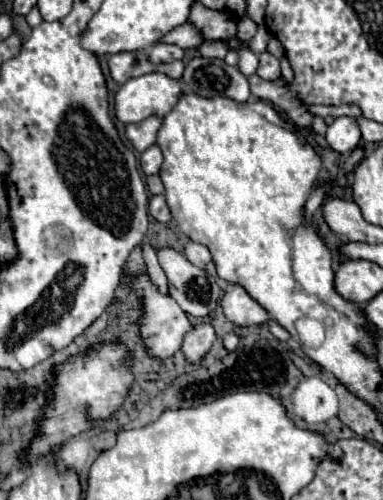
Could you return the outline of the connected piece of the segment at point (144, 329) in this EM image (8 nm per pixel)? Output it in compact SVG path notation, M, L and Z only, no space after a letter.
M139 245L129 253L129 257L127 257L125 265L123 265L121 283L129 285L129 287L135 291L137 301L141 303L141 317L137 319L137 327L139 327L139 335L141 335L141 339L143 339L143 345L145 345L147 353L149 353L151 357L165 359L165 357L171 357L175 351L179 351L179 349L181 349L183 335L185 335L187 331L191 331L193 325L189 323L185 311L181 311L181 307L175 303L175 299L173 299L171 295L161 293L159 287L151 281Z

